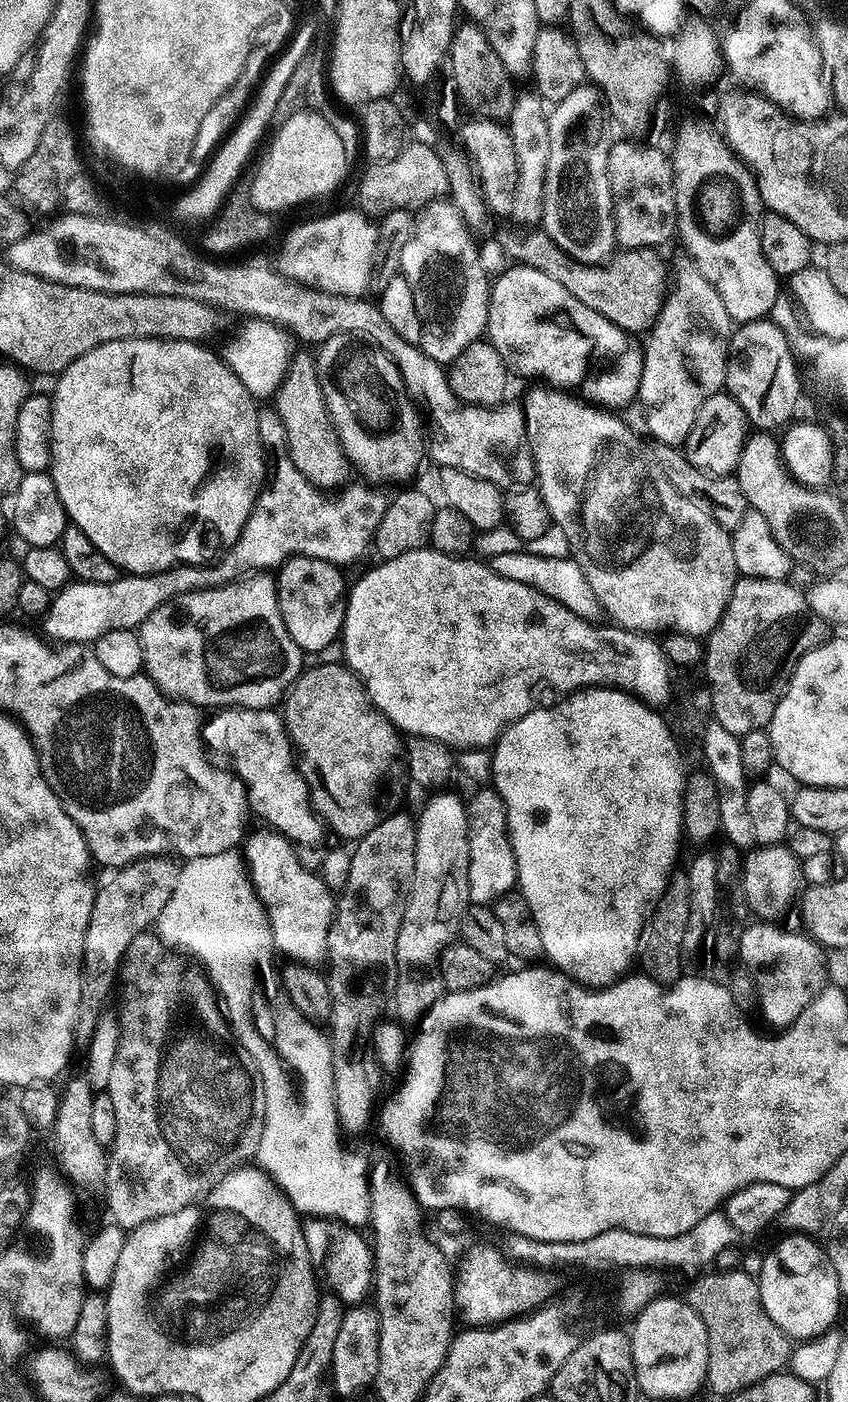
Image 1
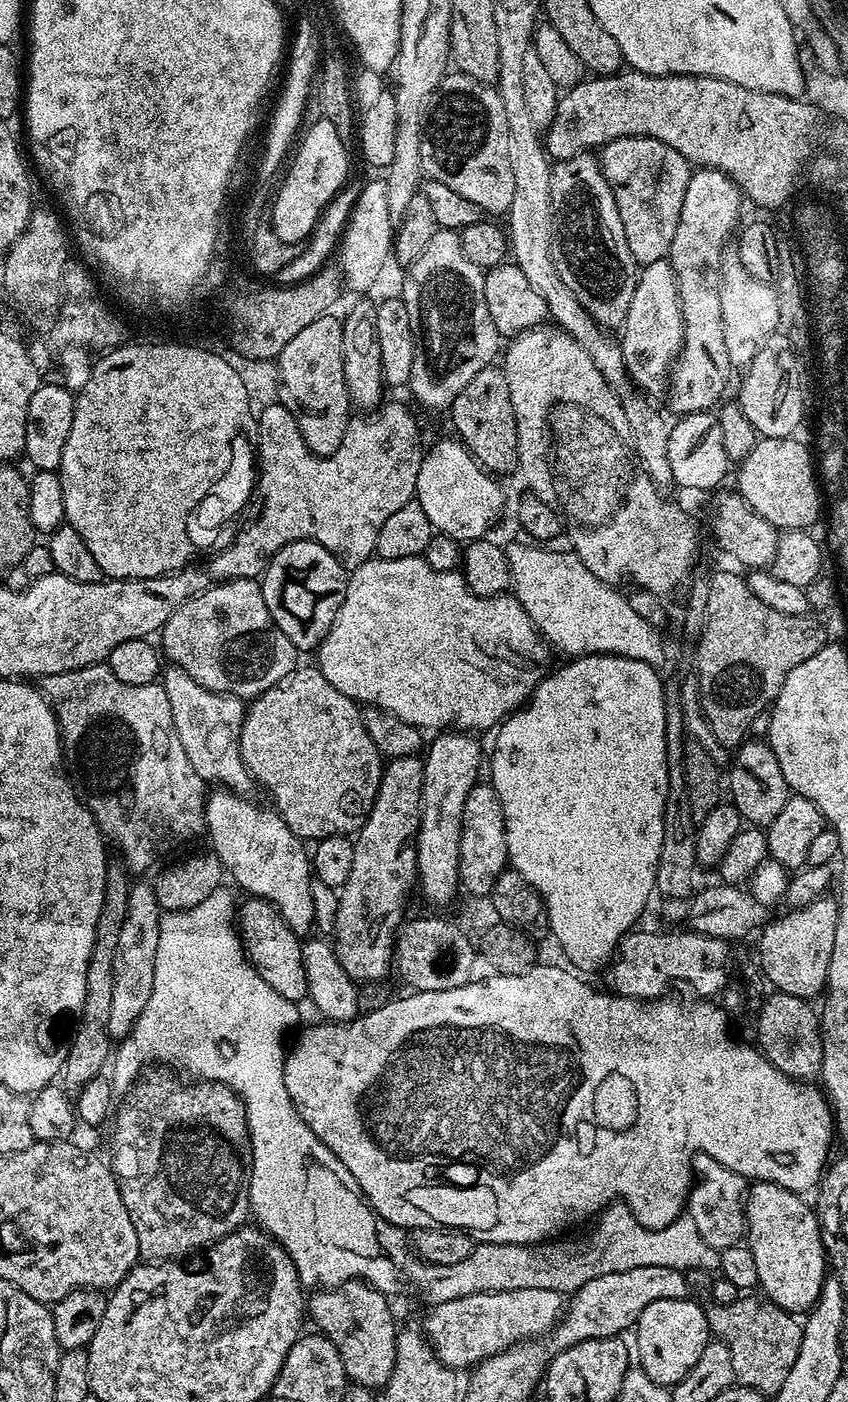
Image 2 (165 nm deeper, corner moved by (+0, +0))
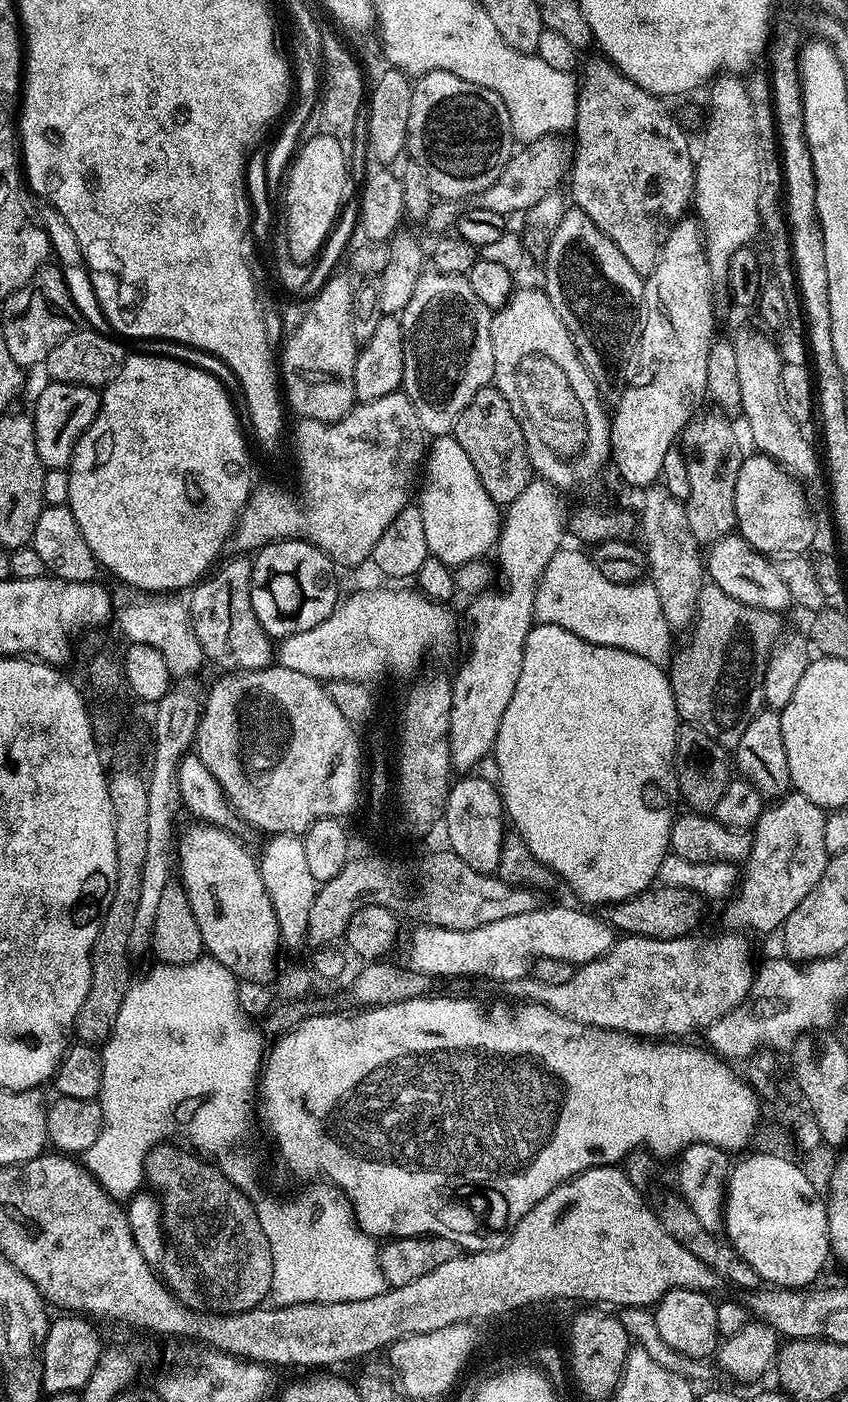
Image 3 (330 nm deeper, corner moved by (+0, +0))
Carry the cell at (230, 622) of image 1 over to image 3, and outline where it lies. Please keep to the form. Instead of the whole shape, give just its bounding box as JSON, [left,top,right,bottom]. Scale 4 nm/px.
[186,559,274,672]

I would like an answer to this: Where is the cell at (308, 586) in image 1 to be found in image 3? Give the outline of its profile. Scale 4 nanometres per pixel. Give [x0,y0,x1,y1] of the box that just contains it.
[250,540,338,637]

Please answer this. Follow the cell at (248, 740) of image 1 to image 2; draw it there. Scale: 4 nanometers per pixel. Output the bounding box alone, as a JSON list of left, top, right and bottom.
[162,666,254,794]

